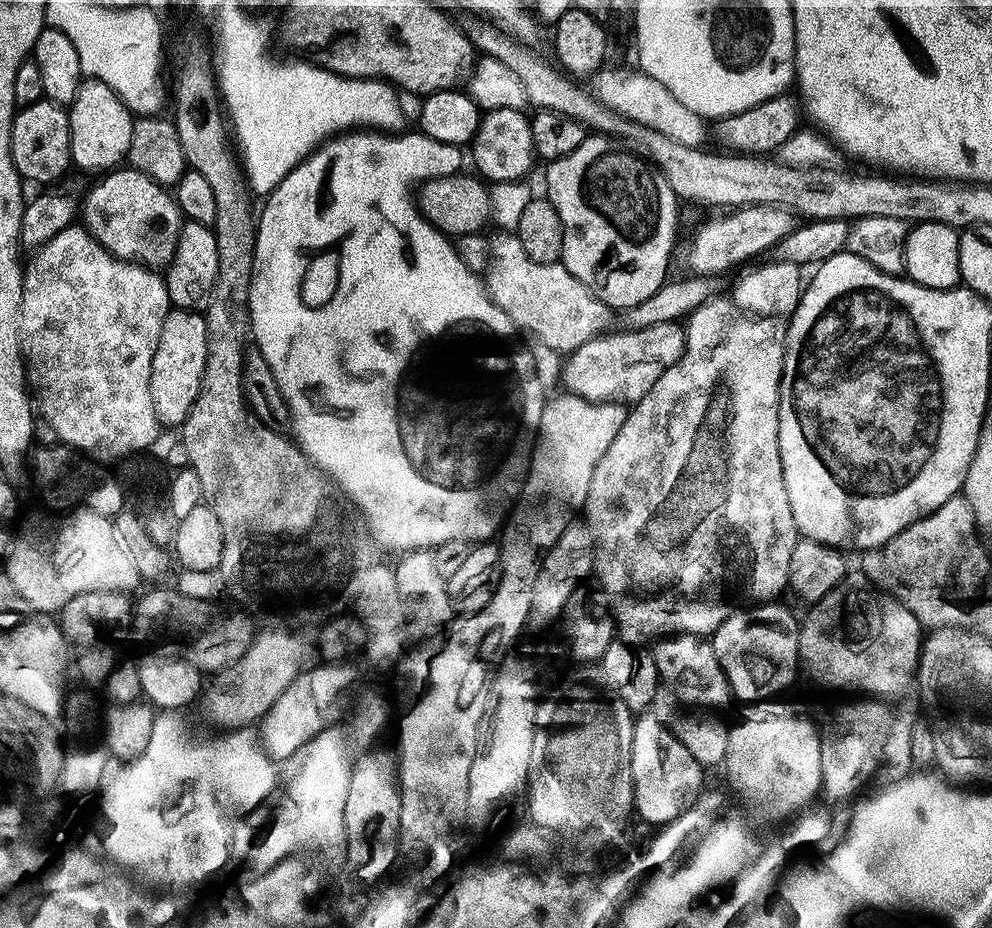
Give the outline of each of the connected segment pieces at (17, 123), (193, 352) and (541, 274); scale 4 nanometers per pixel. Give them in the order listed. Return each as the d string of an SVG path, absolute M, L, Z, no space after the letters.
M41 98L32 104L25 104L13 115L10 150L12 161L25 181L48 184L70 168L70 126L67 111L55 99Z
M172 308L162 322L162 334L150 366L150 398L161 425L183 425L200 393L208 361L208 331L204 316L187 308Z
M500 230L496 234L496 240L491 241L494 259L482 283L489 298L511 318L517 329L524 331L525 328L529 337L541 340L556 352L571 354L609 327L609 308L597 300L589 288L582 286L578 278L569 274L563 264L534 262L511 231Z

